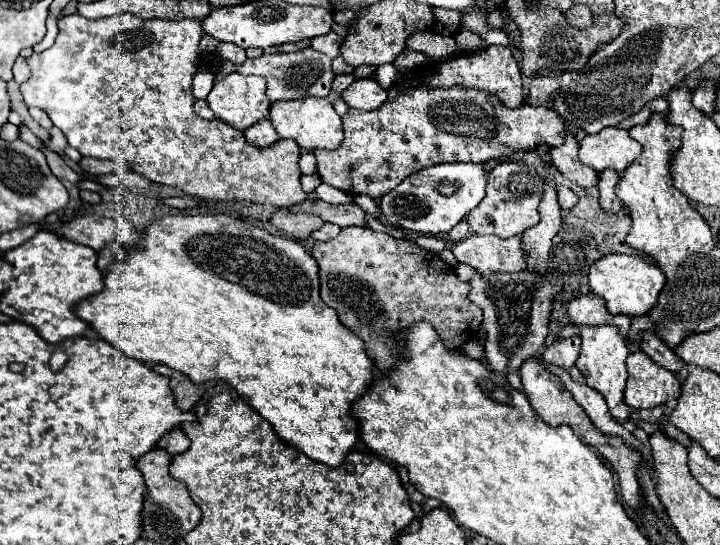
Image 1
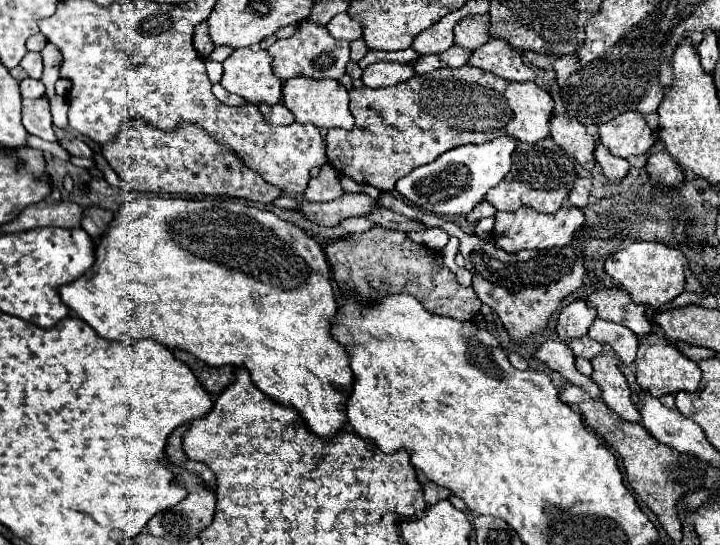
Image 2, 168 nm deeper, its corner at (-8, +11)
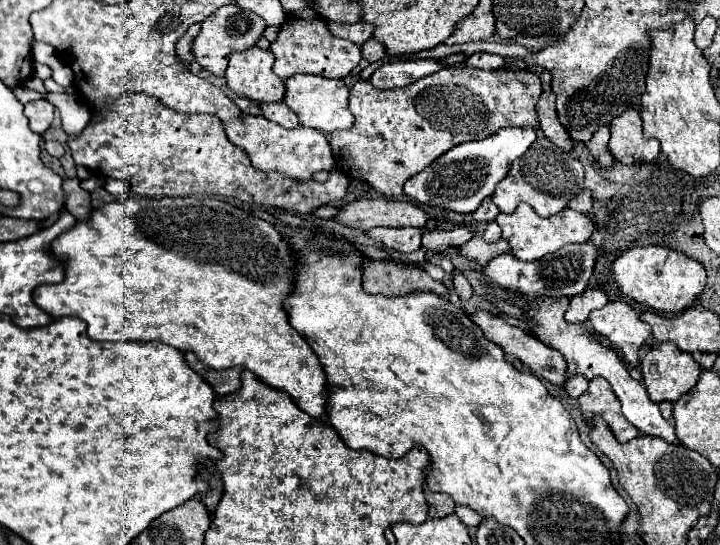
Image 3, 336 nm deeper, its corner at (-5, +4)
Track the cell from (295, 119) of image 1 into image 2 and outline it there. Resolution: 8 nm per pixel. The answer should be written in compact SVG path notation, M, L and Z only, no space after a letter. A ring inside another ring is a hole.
M292 77L282 87L282 103L294 113L298 123L314 123L320 129L352 129L354 117L348 109L348 91L340 81L334 79L312 79L312 77Z

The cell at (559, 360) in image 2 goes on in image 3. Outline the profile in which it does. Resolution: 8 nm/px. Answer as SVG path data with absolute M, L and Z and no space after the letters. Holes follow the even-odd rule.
M479 310L477 314L473 314L471 320L483 330L483 334L485 334L487 340L499 344L499 346L505 350L505 354L515 354L525 366L531 368L533 374L537 374L539 378L549 380L551 384L555 384L555 386L559 386L559 388L565 386L565 382L567 382L567 372L565 372L565 358L561 356L561 352L549 348L547 344L543 344L543 342L537 340L535 336L527 334L525 330L521 330L521 328L517 328L517 326L511 326L511 324L507 324L505 320L495 318L495 316L487 314L487 312L481 312L481 310Z

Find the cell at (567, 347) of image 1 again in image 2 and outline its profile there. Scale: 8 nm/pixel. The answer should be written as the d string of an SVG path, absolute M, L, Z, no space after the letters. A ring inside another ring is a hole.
M576 299L574 303L566 305L560 311L556 337L564 343L568 343L570 339L578 339L588 333L594 319L596 319L596 309L588 307L586 299Z

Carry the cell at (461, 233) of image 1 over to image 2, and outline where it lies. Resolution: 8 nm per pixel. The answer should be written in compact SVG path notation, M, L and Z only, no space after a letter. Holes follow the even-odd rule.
M480 201L480 205L466 217L470 223L476 223L476 221L480 221L482 217L492 217L496 213L496 209L488 203L488 201Z

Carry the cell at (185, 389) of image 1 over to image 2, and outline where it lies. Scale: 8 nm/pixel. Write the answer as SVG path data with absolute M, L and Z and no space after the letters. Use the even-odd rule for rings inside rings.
M182 349L172 351L176 355L176 359L188 363L188 367L194 371L194 375L198 377L198 381L202 383L202 387L208 393L216 393L220 395L230 383L234 383L234 367L224 365L224 367L208 367L204 361L200 361L198 357L194 357L192 353L186 353Z

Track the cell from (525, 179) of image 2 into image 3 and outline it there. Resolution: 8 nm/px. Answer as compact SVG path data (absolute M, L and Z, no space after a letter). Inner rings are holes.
M539 132L535 144L511 164L509 174L497 184L491 200L503 214L513 214L515 208L521 202L525 202L531 204L539 216L549 218L561 212L569 204L569 200L577 196L581 190L583 190L583 164L575 160L571 154L557 148ZM569 168L579 168L579 170L569 170Z

